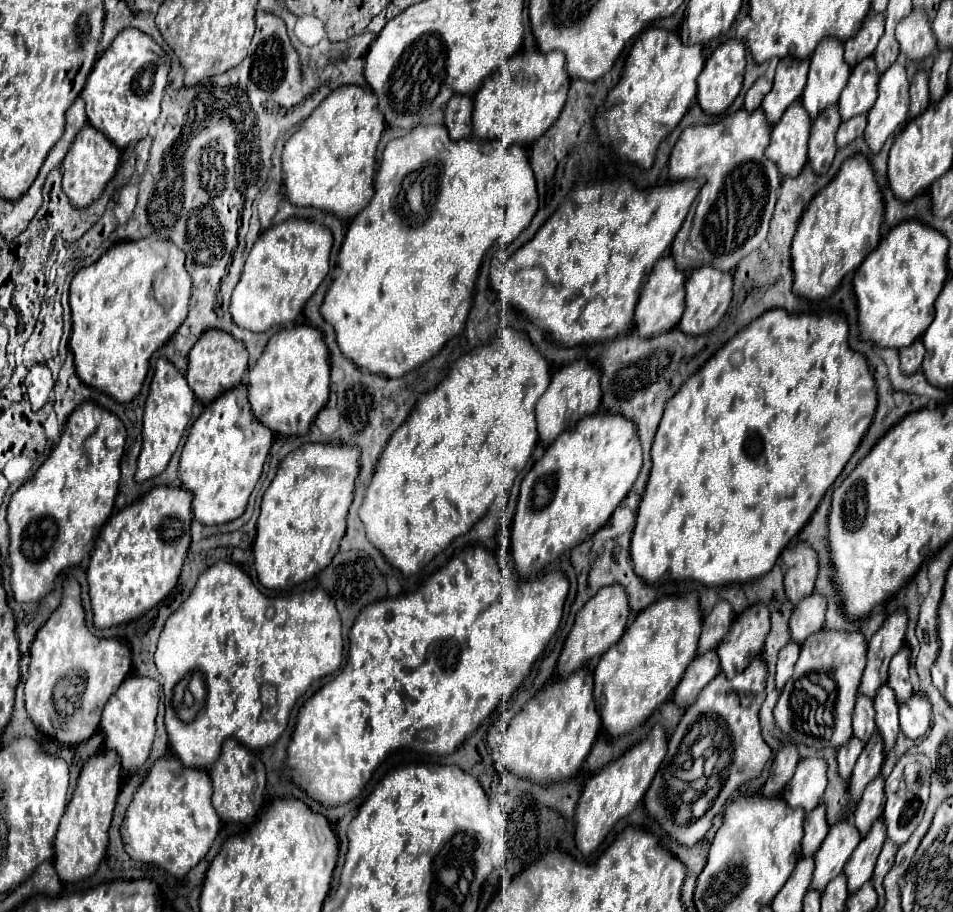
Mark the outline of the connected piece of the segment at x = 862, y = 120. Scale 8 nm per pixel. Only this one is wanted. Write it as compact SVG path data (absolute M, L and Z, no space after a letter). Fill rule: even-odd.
M864 114L842 122L840 128L838 128L838 134L836 134L836 144L838 144L838 148L844 148L844 146L850 144L854 138L862 136L862 134L864 134L864 128L866 128L866 116L864 116Z

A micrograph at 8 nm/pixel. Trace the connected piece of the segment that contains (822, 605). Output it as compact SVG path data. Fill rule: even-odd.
M818 592L804 598L792 612L790 618L790 636L794 642L804 642L810 634L824 628L826 616L826 598Z

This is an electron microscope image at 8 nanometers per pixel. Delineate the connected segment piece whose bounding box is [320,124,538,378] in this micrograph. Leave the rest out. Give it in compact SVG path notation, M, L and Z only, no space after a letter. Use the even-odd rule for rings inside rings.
M434 124L432 126L416 126L406 136L388 142L388 146L382 152L382 162L380 162L380 168L376 172L376 178L374 178L374 196L372 196L370 204L356 218L352 218L352 222L348 224L348 232L346 232L342 250L338 254L338 274L336 274L332 286L328 288L324 302L320 306L322 318L328 324L334 326L336 342L338 342L342 354L346 358L350 358L358 368L366 368L372 374L382 374L382 376L388 376L388 378L400 378L406 372L428 362L432 356L436 356L442 350L442 346L450 338L454 338L464 328L466 316L468 316L470 306L472 306L474 282L476 282L478 268L480 268L480 262L482 262L486 250L500 238L504 238L508 242L516 240L520 236L520 232L530 224L536 210L538 210L536 180L534 180L526 150L520 144L506 146L506 144L498 144L498 142L484 142L484 140L478 140L478 138L466 138L466 140L460 140L460 142L452 142L448 138L446 128L434 126ZM414 172L418 172L418 180L422 184L422 208L424 208L424 212L412 212L406 204L402 182L404 182L406 176L410 176Z

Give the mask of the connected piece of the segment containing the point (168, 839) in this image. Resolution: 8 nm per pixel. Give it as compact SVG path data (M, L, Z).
M176 756L156 760L132 798L122 822L122 840L128 856L158 864L176 878L184 878L210 850L220 828L212 806L212 782L206 770L186 770Z

